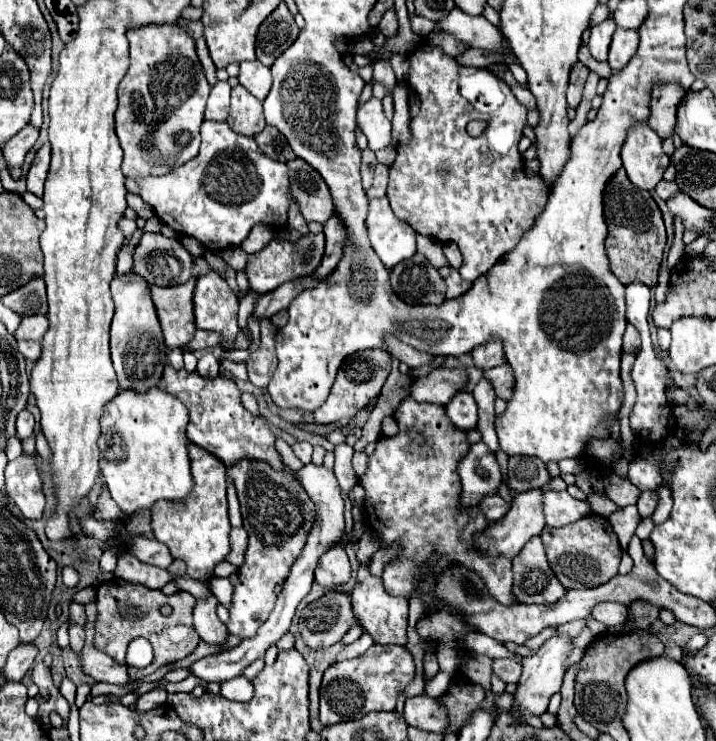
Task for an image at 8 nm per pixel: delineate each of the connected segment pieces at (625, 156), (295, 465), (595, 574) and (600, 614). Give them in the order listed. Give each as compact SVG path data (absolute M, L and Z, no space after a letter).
M638 121L628 129L622 147L622 163L628 179L646 191L652 191L670 165L670 157L662 149L662 139L646 121Z
M276 439L275 447L280 453L282 460L286 466L292 471L298 471L303 467L303 463L294 455L294 452L286 442L281 439Z
M586 515L580 521L574 521L560 529L544 527L540 537L546 549L548 563L554 575L558 577L558 581L564 585L564 589L586 589L586 587L602 585L618 573L622 549L612 527L608 537L606 519L600 515Z
M602 603L602 605L594 607L592 617L610 629L610 627L622 625L628 617L628 611L626 611L626 605L622 605L622 603Z

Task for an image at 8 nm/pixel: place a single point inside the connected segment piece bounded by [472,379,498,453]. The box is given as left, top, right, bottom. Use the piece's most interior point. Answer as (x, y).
(483, 393)

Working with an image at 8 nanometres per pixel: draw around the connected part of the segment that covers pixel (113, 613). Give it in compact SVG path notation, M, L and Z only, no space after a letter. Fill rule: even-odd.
M114 577L112 581L106 581L106 583L98 585L96 605L98 605L98 617L96 617L94 645L98 649L102 649L104 653L108 653L110 657L114 657L114 661L118 661L120 665L126 665L124 663L126 647L136 637L144 637L152 643L154 661L144 669L128 667L128 675L134 677L134 679L144 679L144 677L152 675L166 661L184 659L186 655L194 652L198 641L200 641L200 637L192 627L192 609L196 605L196 599L186 591L178 591L178 593L168 597L162 591L154 591L154 589L144 587L144 585L128 583L124 579ZM166 603L172 607L170 615L160 613L162 605L166 605Z

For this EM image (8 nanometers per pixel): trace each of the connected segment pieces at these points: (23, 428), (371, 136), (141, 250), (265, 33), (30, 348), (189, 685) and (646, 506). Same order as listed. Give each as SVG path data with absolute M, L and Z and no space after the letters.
M24 409L24 411L20 411L18 417L16 417L16 435L18 435L20 441L24 441L24 439L28 439L32 433L34 433L34 415L32 415L28 409Z
M372 97L368 103L358 107L358 127L368 137L368 147L372 151L380 151L390 145L390 121L386 119L378 99Z
M142 233L142 239L134 249L134 273L150 285L182 285L192 277L192 257L178 239L168 239L162 233Z
M282 1L260 25L256 37L256 57L266 67L272 67L278 55L282 55L298 37L300 29L294 23L292 13Z
M20 341L18 349L26 359L32 359L32 361L36 361L42 353L42 345L38 341Z
M190 675L181 682L171 683L166 682L162 683L161 680L156 682L158 686L163 687L168 693L177 693L177 692L191 692L192 689L197 685L202 685L204 691L207 693L207 683L198 679L197 677Z
M642 491L640 497L638 497L638 503L636 503L640 515L650 517L654 513L654 509L656 509L656 501L658 501L656 491Z

